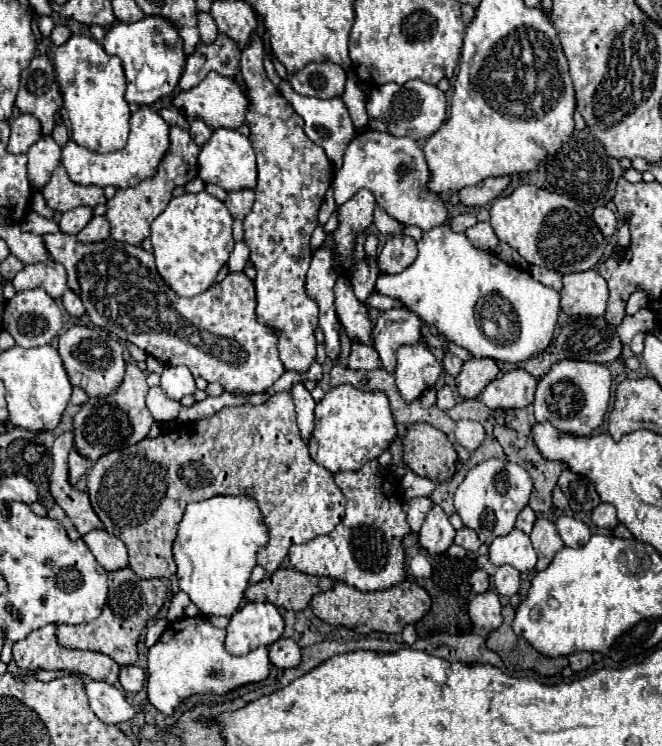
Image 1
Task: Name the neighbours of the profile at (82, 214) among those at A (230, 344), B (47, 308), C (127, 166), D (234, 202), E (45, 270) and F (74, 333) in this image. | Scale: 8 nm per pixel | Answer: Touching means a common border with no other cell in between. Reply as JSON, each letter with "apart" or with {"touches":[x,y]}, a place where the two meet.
{"A":{"touches":[66,233]},"B":"apart","C":"apart","D":"apart","E":"apart","F":"apart"}

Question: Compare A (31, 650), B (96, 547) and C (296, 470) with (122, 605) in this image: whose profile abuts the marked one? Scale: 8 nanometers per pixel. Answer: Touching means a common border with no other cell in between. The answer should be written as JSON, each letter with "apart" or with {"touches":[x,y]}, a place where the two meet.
{"A":{"touches":[85,650]},"B":{"touches":[118,569]},"C":{"touches":[145,578]}}

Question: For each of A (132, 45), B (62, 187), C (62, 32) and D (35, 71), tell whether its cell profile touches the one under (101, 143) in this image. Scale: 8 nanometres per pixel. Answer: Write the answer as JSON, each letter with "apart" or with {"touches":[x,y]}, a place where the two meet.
{"A":{"touches":[122,68]},"B":"apart","C":{"touches":[64,41]},"D":{"touches":[58,85]}}

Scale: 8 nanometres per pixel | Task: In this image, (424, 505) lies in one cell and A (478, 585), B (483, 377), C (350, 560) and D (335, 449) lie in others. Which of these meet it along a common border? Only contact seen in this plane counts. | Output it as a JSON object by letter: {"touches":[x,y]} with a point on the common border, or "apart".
{"A":"apart","B":"apart","C":{"touches":[405,515]},"D":"apart"}

